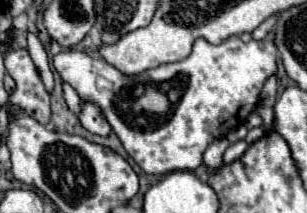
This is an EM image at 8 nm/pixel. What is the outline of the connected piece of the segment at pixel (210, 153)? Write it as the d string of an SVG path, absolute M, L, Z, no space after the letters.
M217 138L217 140L213 140L213 142L209 144L209 148L205 150L205 166L207 166L209 170L221 168L221 164L223 164L223 152L227 150L229 144L231 144L231 142L229 142L227 138Z

